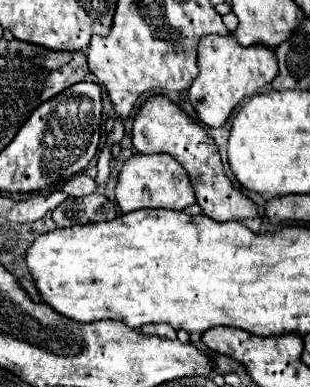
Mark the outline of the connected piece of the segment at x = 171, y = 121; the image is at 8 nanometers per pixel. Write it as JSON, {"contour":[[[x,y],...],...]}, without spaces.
{"contour":[[[154,96],[142,104],[136,114],[132,126],[132,142],[138,154],[170,154],[174,160],[182,164],[188,172],[192,188],[196,192],[196,200],[206,216],[216,222],[242,222],[252,232],[260,232],[262,218],[252,200],[248,200],[240,190],[234,188],[232,180],[224,174],[224,166],[220,162],[218,146],[212,136],[206,134],[204,126],[192,120],[186,112],[182,112],[176,104],[172,104],[166,96]]]}

